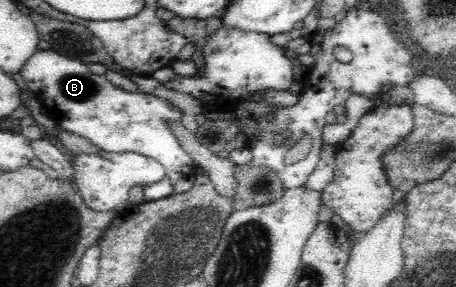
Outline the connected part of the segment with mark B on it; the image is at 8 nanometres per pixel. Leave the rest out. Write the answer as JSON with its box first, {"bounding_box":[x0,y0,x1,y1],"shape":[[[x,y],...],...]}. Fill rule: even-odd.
{"bounding_box":[19,50,198,203],"shape":[[[42,50],[32,56],[19,72],[26,80],[28,88],[44,102],[51,112],[53,120],[60,130],[74,135],[83,136],[90,143],[108,153],[138,153],[156,160],[165,168],[165,175],[158,183],[142,184],[144,203],[158,202],[174,196],[174,185],[180,178],[195,176],[198,165],[182,148],[181,142],[174,136],[173,124],[180,123],[182,110],[167,99],[141,92],[127,91],[113,85],[104,75],[93,74],[85,64],[61,56],[52,50]]]}

